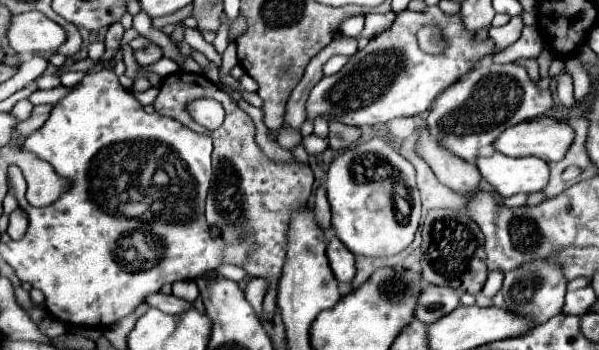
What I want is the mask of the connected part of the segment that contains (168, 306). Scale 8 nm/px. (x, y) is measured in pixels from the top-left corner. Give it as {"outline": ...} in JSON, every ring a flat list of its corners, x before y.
{"outline":[[160,293,150,295,146,299,146,303,160,309,160,311,164,311,164,313,168,313,168,315,182,315,184,311,192,309,192,303,188,303,184,299,178,299,174,295,160,295]]}

